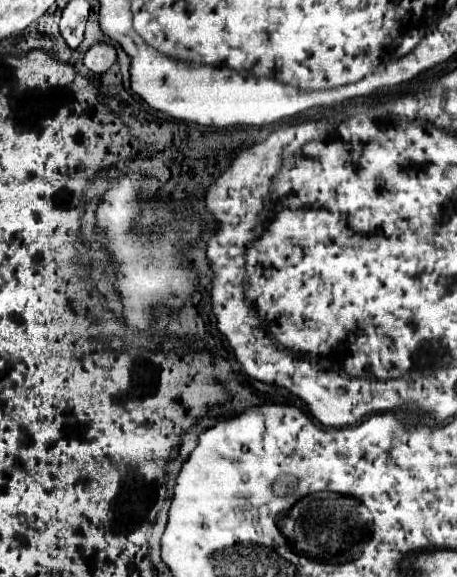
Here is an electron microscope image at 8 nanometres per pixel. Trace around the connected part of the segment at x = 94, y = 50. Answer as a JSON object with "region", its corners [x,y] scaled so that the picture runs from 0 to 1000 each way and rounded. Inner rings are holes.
{"region":[[[230,71],[199,75],[199,81],[182,99],[182,113],[199,127],[230,127],[252,106],[256,106],[256,88],[243,75],[230,75]]]}

